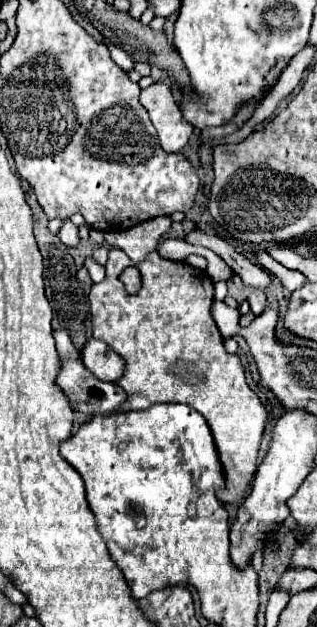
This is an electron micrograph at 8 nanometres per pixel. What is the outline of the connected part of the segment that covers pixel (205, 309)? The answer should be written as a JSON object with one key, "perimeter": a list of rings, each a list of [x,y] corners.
{"perimeter":[[[113,248],[109,250],[109,260],[107,260],[107,276],[103,282],[99,284],[93,284],[91,286],[91,292],[89,292],[89,302],[91,302],[91,314],[93,314],[93,336],[97,340],[103,340],[111,350],[115,350],[121,358],[127,360],[127,372],[125,376],[117,382],[125,392],[127,392],[127,402],[119,408],[119,412],[127,412],[127,410],[143,410],[143,408],[149,408],[153,404],[161,404],[161,402],[179,402],[179,404],[189,404],[193,406],[197,412],[201,412],[207,420],[207,424],[211,426],[211,432],[213,432],[213,438],[215,438],[215,444],[217,444],[217,450],[219,450],[219,458],[221,458],[221,464],[223,464],[223,470],[227,474],[227,488],[221,490],[217,496],[223,504],[237,504],[237,502],[243,502],[245,496],[247,496],[247,488],[251,486],[253,478],[255,478],[255,470],[257,470],[257,454],[259,454],[259,444],[261,444],[261,438],[263,438],[263,432],[265,432],[265,426],[269,422],[269,414],[267,414],[267,408],[263,406],[263,402],[259,400],[259,396],[247,386],[247,378],[245,378],[245,368],[243,368],[243,362],[237,354],[229,354],[223,346],[223,336],[221,332],[217,330],[217,324],[211,316],[211,304],[213,304],[213,282],[209,278],[207,272],[203,270],[197,270],[185,262],[173,262],[173,260],[165,260],[161,258],[157,252],[151,252],[151,256],[147,256],[147,260],[135,264],[139,270],[141,270],[141,280],[143,280],[143,286],[141,286],[141,292],[137,294],[129,294],[125,292],[123,284],[119,282],[119,274],[127,268],[127,266],[133,266],[131,260],[127,260],[125,252],[119,252],[119,248]]]}

